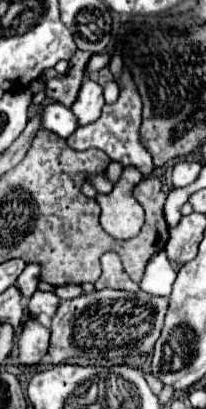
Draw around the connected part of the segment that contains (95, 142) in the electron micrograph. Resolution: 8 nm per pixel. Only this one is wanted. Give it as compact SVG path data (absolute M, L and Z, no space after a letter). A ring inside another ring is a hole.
M124 68L120 72L120 76L116 78L118 86L120 86L120 96L114 104L106 104L102 108L102 116L98 118L98 122L94 124L88 124L88 126L82 126L78 128L70 138L68 138L68 144L76 150L86 150L86 148L100 148L104 150L110 160L114 162L120 162L124 168L126 166L136 166L144 178L148 178L152 172L154 172L154 164L152 164L152 156L142 148L140 144L140 136L138 136L138 130L140 130L140 122L142 122L142 100L140 100L140 94L138 94L138 86L130 74L128 68Z

